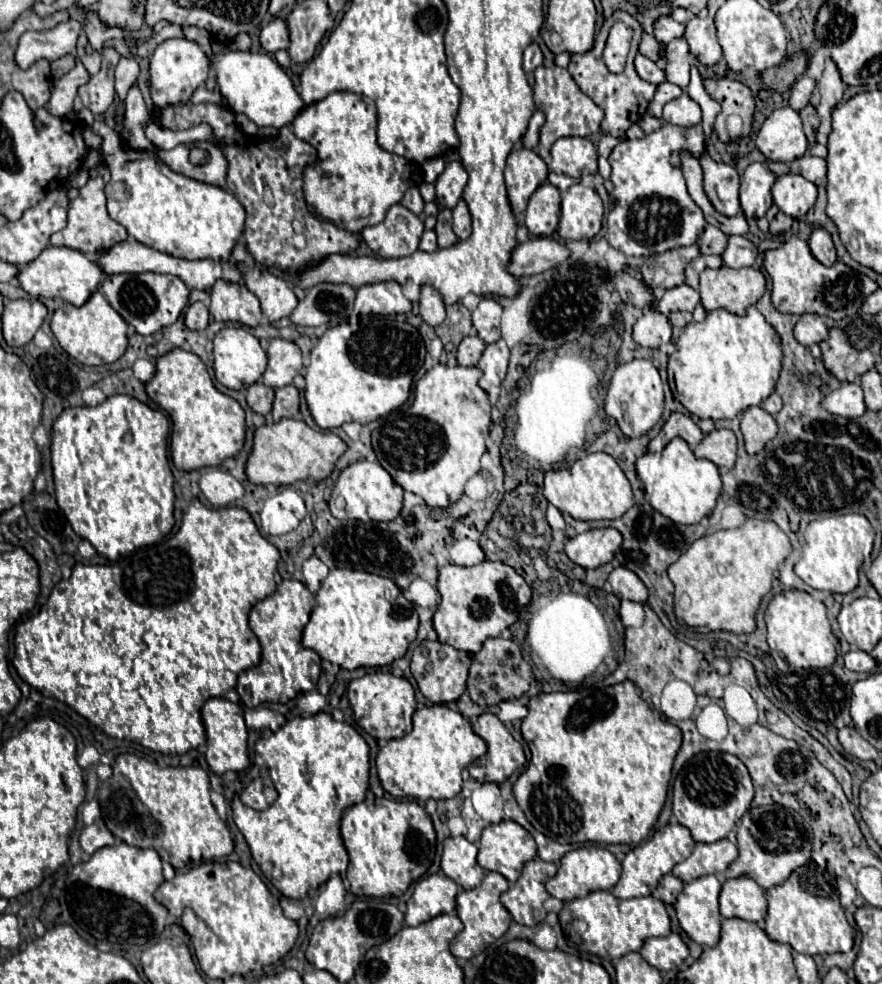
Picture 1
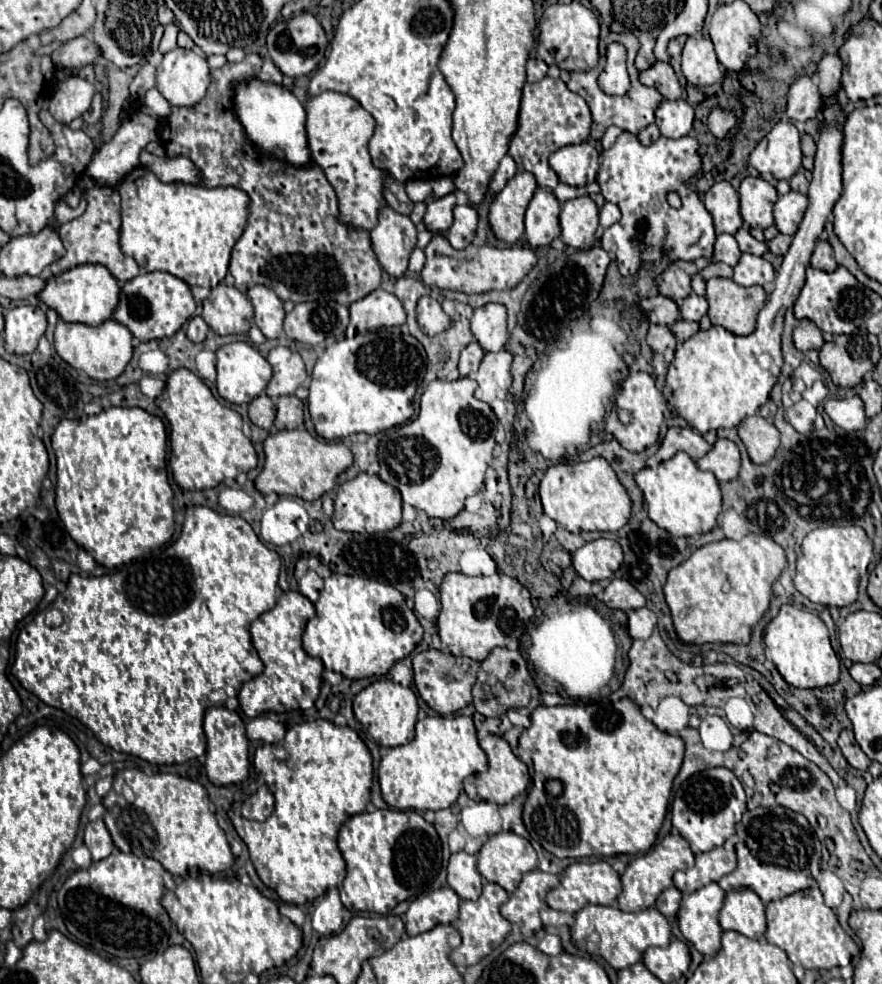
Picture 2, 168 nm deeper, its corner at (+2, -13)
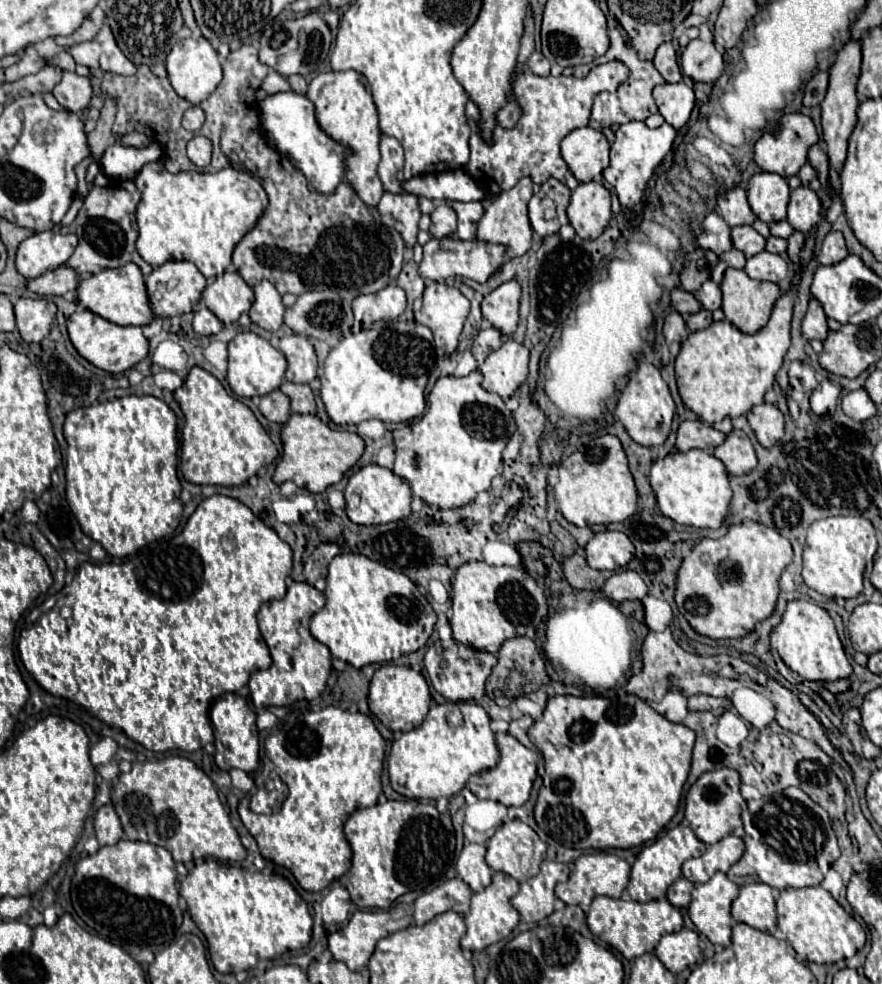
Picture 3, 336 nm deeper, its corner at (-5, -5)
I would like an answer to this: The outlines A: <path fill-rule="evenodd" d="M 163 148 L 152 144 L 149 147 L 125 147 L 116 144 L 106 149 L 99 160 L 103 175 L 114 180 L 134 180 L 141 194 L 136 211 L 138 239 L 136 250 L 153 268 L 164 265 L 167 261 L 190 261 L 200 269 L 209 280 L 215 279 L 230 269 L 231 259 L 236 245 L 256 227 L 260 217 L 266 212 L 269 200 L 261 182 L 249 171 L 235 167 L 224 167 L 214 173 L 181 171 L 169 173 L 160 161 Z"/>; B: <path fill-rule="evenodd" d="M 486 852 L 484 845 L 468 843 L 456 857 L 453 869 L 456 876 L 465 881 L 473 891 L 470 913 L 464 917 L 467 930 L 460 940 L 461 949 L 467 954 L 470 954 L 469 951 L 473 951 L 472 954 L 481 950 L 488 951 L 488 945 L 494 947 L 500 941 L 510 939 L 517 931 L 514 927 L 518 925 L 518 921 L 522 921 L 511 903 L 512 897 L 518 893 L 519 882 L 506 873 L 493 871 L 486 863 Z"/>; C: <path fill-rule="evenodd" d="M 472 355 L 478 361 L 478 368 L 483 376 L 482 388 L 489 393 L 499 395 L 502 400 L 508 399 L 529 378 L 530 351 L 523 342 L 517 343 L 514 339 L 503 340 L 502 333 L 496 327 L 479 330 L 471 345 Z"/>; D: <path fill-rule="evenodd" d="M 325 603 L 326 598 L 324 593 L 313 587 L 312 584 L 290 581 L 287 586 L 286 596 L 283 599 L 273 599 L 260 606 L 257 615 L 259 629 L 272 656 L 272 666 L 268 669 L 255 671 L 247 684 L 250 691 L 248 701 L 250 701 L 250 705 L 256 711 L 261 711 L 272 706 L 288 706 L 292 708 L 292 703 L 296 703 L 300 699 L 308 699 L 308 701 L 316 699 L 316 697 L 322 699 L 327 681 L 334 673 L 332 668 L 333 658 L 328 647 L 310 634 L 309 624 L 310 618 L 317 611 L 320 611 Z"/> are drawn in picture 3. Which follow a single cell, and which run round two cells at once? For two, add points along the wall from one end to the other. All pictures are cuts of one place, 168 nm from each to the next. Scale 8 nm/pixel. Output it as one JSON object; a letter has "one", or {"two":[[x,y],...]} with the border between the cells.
{"A":{"two":[[159,161],[147,163],[132,179]]},"B":{"two":[[493,871],[489,883],[482,890],[473,892]]},"C":{"two":[[505,340],[492,352],[478,365]]},"D":"one"}

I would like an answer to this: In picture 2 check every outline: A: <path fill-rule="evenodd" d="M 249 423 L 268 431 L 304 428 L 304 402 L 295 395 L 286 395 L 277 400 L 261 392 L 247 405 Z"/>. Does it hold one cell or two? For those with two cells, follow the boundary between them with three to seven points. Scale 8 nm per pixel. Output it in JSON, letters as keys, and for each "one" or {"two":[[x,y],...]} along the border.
{"A":{"two":[[276,400],[275,414],[274,428]]}}

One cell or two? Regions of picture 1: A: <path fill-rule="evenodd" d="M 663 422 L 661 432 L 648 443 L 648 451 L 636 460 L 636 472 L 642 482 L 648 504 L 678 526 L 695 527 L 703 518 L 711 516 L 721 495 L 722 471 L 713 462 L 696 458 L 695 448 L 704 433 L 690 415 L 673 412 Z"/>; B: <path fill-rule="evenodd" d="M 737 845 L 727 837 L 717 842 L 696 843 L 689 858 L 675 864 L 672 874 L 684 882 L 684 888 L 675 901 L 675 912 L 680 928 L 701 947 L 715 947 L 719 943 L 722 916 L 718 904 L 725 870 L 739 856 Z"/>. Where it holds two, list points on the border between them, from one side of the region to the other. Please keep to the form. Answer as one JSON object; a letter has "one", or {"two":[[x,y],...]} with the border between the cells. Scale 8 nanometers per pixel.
{"A":{"two":[[648,451],[660,451],[675,437],[680,437],[693,451]]},"B":{"two":[[720,878],[714,874],[705,874],[684,883]]}}

